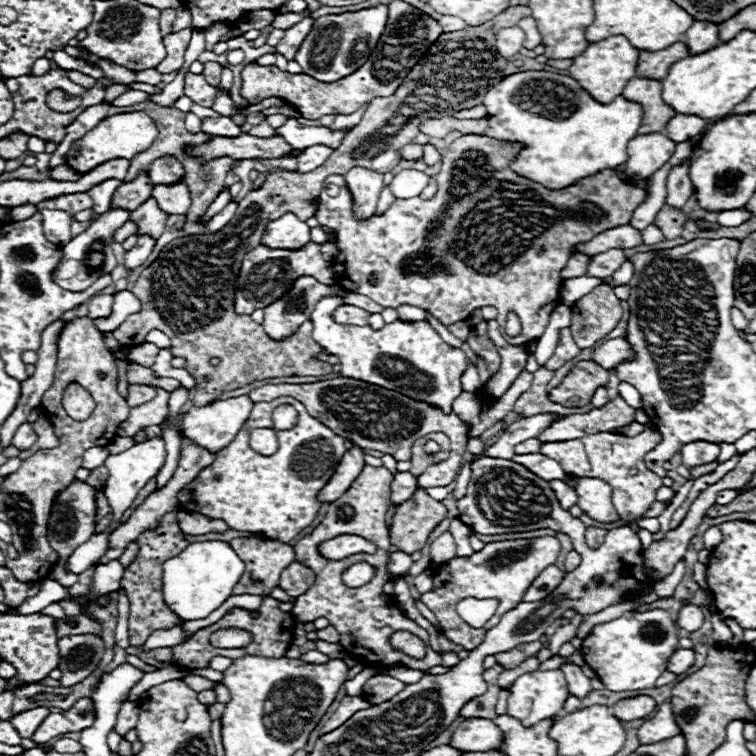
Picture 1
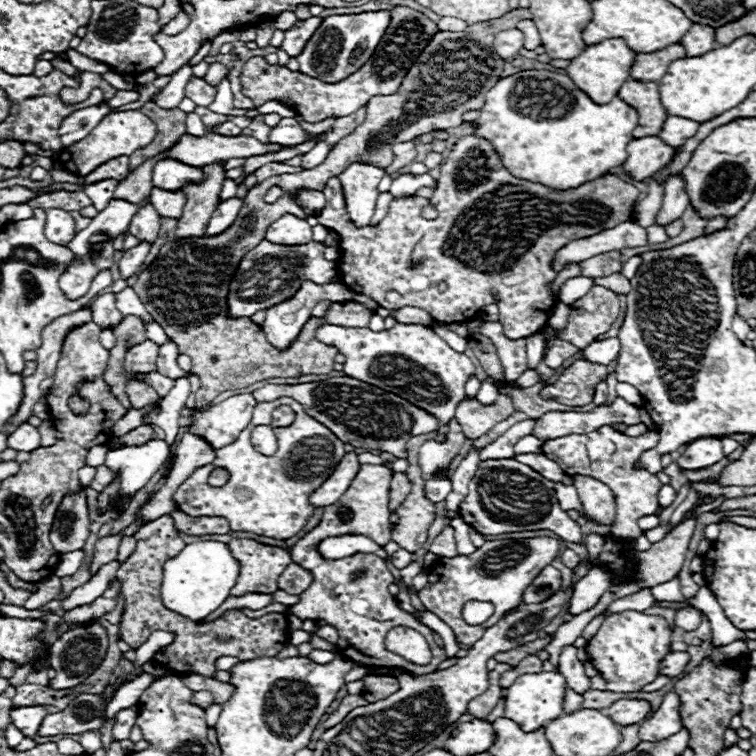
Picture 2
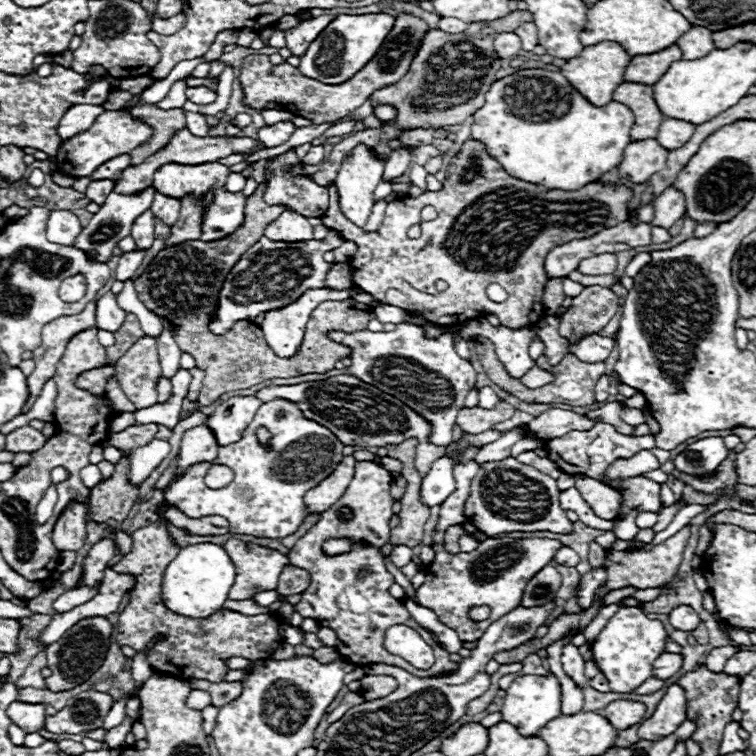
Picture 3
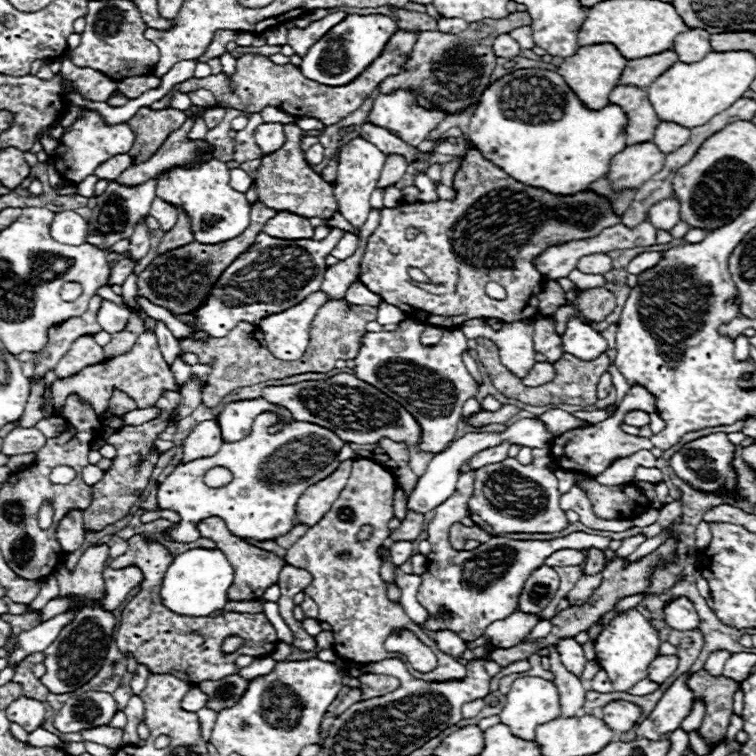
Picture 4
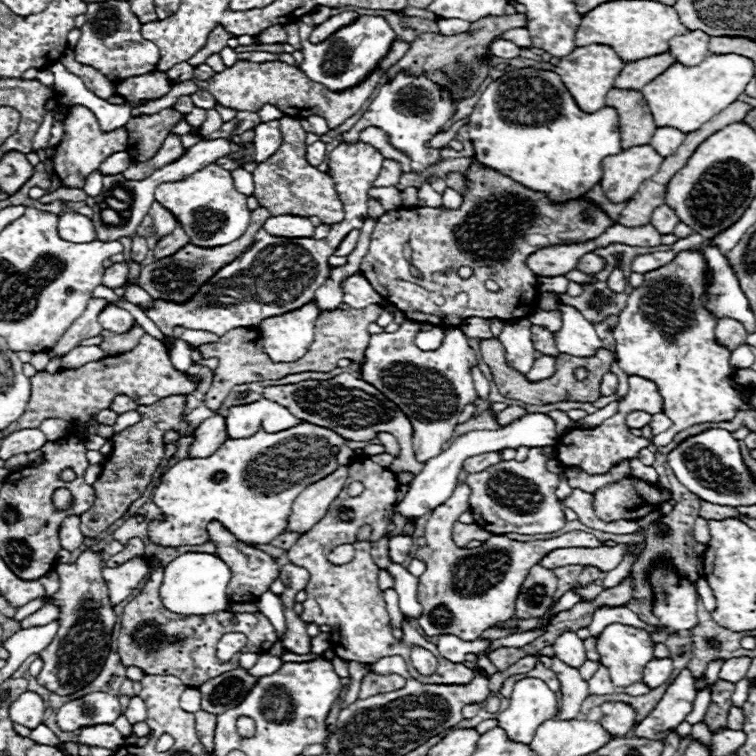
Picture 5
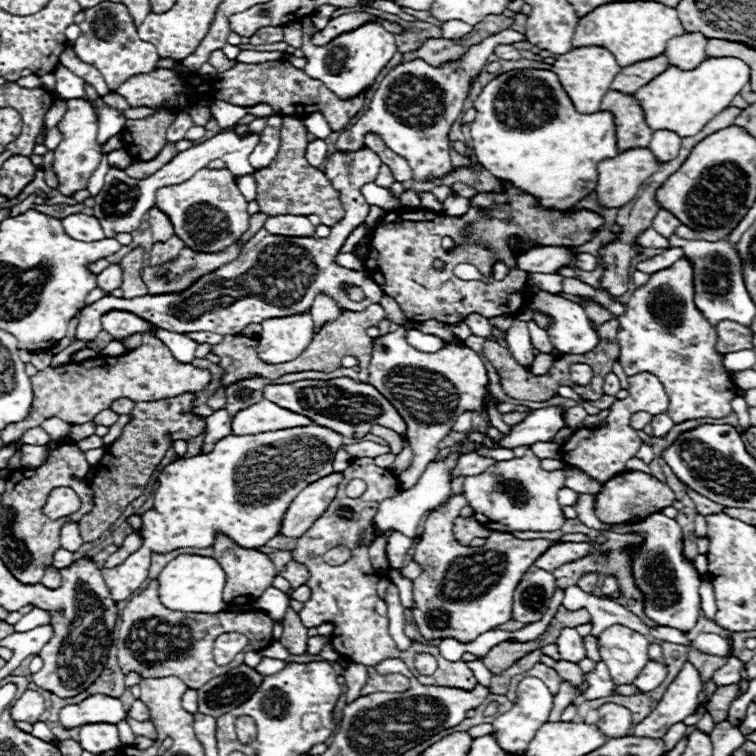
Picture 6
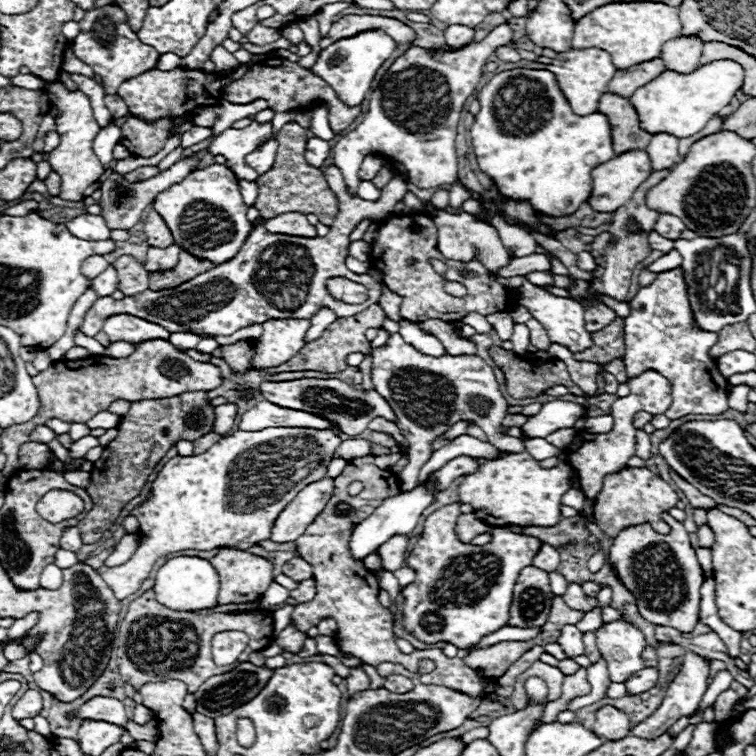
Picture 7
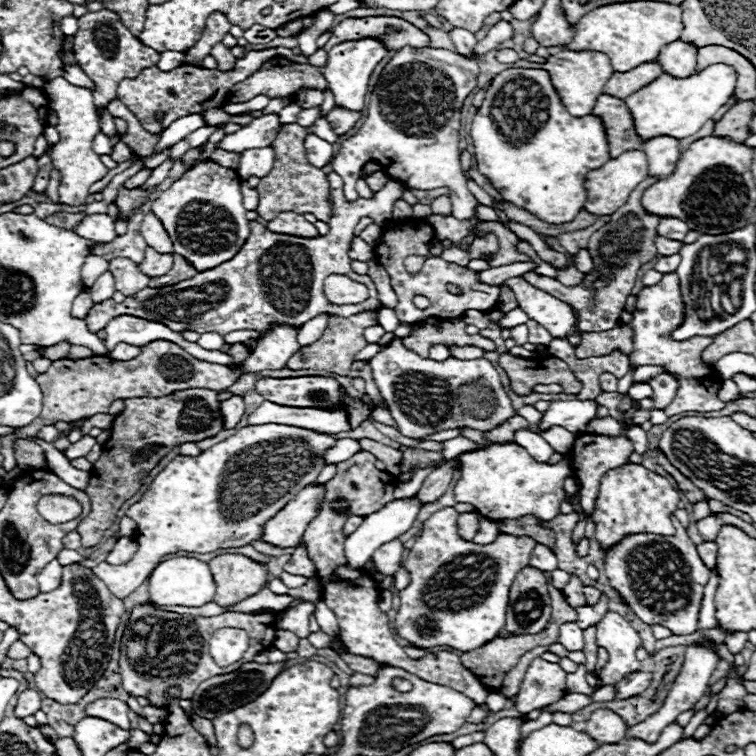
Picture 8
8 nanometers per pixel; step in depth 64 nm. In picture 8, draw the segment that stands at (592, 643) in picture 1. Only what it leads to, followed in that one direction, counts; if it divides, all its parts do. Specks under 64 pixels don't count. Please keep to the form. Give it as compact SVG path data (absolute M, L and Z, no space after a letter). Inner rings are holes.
M608 610L598 622L598 646L604 646L610 654L608 662L600 670L602 684L614 684L626 674L638 672L640 662L636 660L636 648L640 648L638 632L616 612Z

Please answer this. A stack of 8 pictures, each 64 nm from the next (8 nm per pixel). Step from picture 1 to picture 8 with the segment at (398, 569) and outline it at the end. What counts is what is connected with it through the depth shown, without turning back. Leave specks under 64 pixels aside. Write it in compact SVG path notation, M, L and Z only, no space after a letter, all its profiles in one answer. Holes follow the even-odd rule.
M396 538L392 542L386 542L384 546L380 546L376 550L376 554L372 556L374 568L366 570L368 574L384 574L384 576L392 576L400 564L402 564L402 552L404 552L404 544Z

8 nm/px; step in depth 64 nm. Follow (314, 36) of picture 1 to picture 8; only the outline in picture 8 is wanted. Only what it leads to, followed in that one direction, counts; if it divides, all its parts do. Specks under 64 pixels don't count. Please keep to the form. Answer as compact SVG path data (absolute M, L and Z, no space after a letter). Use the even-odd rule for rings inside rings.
M362 38L362 40L352 40L352 42L342 42L338 46L334 46L328 52L328 64L322 66L322 74L328 80L332 92L334 92L334 100L336 106L340 108L348 108L348 110L364 110L364 98L368 92L368 78L374 70L374 66L388 54L388 50L384 48L382 42L374 40L374 38Z

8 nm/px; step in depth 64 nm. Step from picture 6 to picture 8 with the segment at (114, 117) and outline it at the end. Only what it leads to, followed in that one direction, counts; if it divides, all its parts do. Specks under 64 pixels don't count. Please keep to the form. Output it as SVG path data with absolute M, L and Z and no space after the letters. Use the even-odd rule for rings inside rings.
M96 134L94 142L92 142L92 148L96 154L110 154L114 144L120 140L120 136L114 136L114 138L108 138L106 134Z

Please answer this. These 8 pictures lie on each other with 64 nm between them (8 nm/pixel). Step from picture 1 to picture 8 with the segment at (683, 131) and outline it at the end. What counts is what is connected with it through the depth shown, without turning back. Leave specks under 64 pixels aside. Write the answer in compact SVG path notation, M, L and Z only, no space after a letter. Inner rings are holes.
M656 136L656 138L648 140L642 150L648 158L650 176L656 176L658 180L668 178L680 160L678 140L670 138L670 136Z

